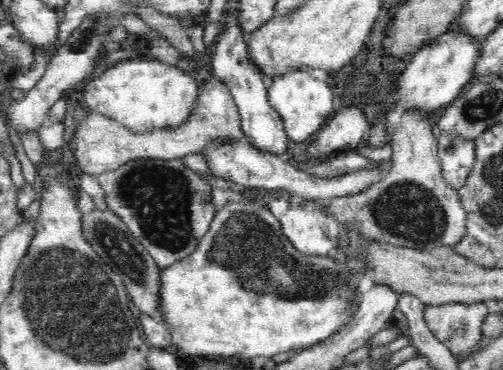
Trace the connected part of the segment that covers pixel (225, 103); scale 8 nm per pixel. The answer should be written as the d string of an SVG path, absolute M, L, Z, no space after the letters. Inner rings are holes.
M213 76L203 85L203 91L194 104L191 115L181 125L151 129L145 133L134 133L115 119L103 113L86 113L73 125L75 157L81 173L97 177L107 170L117 169L120 165L135 158L155 158L162 160L179 160L188 153L200 153L209 141L238 140L244 136L242 118L229 87L219 78Z

